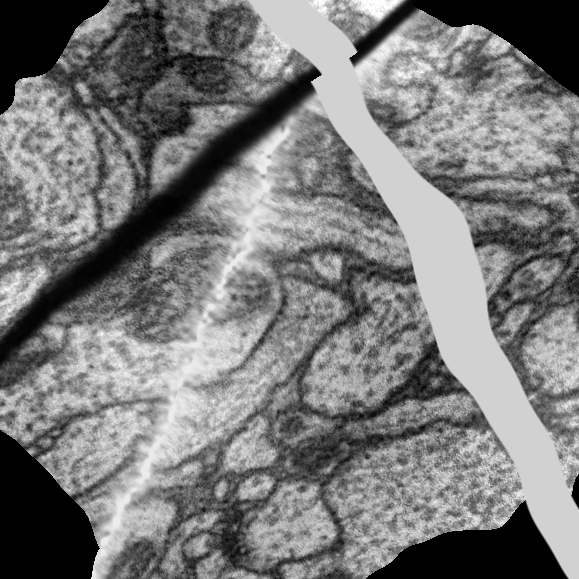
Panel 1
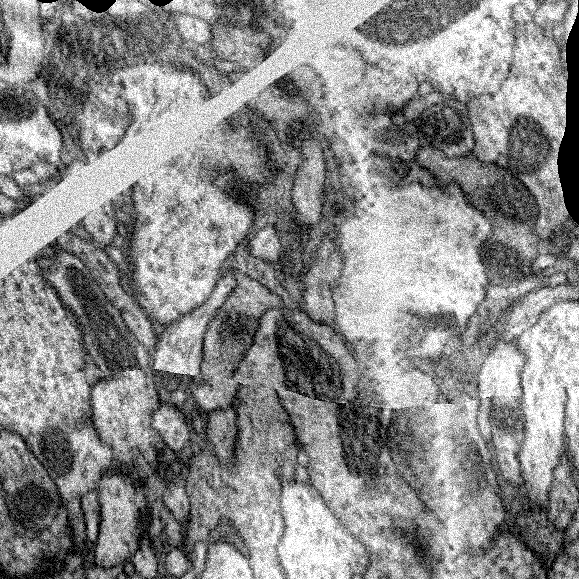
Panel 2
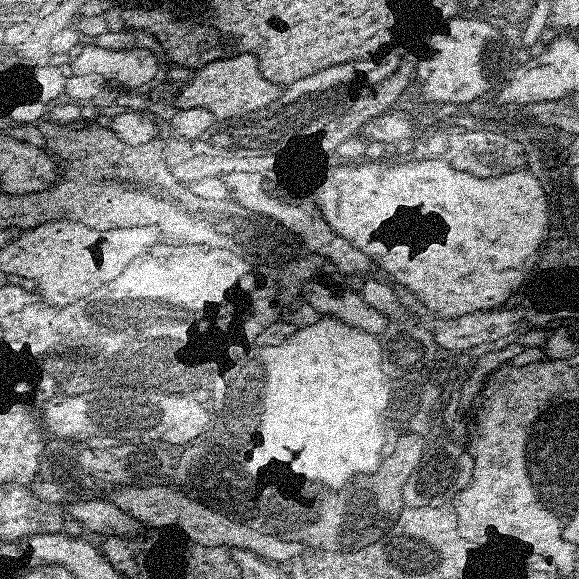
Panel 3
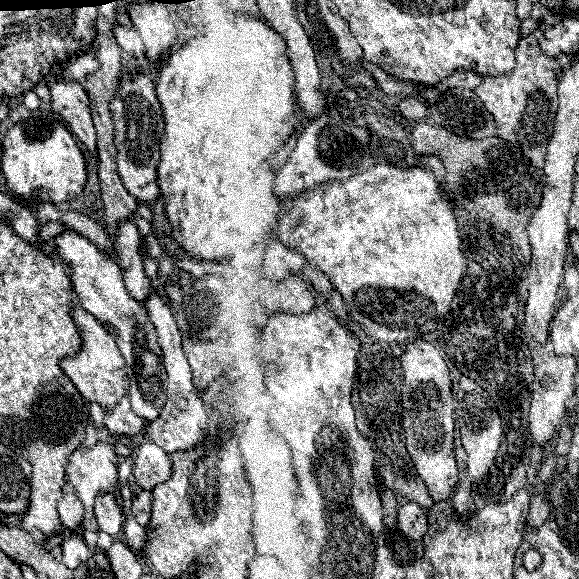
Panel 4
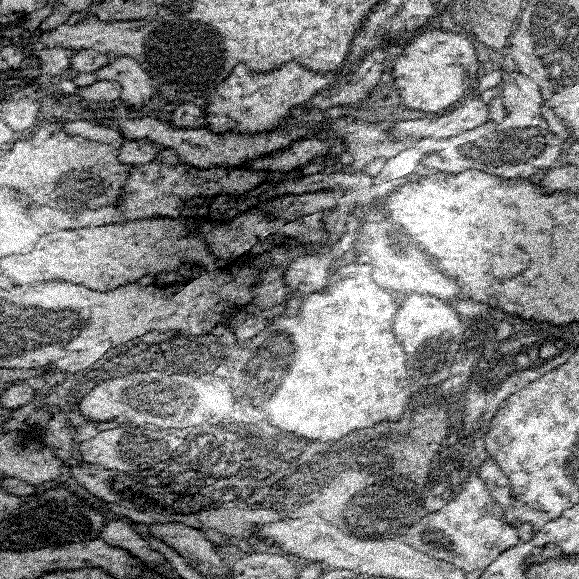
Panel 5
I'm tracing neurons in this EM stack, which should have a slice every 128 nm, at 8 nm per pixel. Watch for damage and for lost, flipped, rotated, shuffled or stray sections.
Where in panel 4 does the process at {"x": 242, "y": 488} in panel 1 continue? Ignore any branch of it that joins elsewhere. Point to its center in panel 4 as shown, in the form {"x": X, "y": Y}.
{"x": 121, "y": 418}

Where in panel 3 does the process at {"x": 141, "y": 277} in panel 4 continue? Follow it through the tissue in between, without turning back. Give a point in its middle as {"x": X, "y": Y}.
{"x": 392, "y": 128}

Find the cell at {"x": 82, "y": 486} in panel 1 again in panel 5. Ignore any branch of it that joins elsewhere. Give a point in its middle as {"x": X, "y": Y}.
{"x": 114, "y": 255}

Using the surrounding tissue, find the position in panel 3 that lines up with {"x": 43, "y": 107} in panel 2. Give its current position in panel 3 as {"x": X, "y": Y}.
{"x": 493, "y": 94}

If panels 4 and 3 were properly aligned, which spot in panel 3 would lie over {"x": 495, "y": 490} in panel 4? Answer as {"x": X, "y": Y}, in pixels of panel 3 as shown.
{"x": 55, "y": 474}

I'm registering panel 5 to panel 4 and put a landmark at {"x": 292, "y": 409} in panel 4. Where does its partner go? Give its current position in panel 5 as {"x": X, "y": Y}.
{"x": 137, "y": 294}

